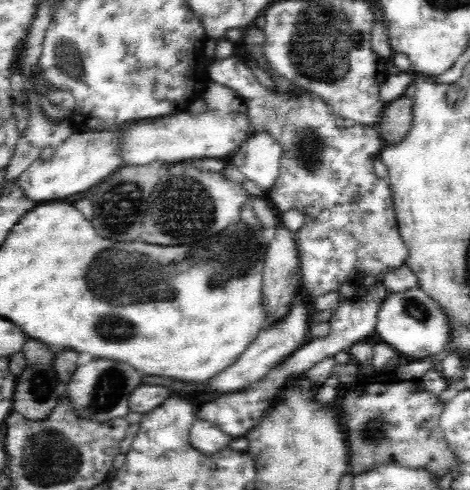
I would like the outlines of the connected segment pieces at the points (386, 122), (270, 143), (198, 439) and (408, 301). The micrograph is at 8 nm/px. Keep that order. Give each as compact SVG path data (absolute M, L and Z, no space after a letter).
M400 96L386 104L376 126L386 146L398 143L407 135L413 118L411 106L411 99L405 96Z
M262 131L252 133L228 160L238 167L246 180L256 182L266 191L278 178L281 157L280 143L270 133Z
M195 420L189 428L190 444L201 453L217 453L228 447L232 439L220 427L206 420Z
M418 286L405 292L390 293L384 298L382 306L376 314L376 334L380 336L382 343L388 344L395 351L402 354L405 360L411 361L426 358L441 352L445 354L446 346L452 338L450 319L442 307L425 294Z

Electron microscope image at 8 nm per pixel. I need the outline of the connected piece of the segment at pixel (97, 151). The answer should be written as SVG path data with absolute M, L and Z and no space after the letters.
M102 130L100 132L76 132L62 142L60 148L54 150L50 160L36 159L17 178L17 186L21 188L25 198L35 203L62 200L66 196L86 192L98 180L111 176L121 166L120 159L121 131Z

